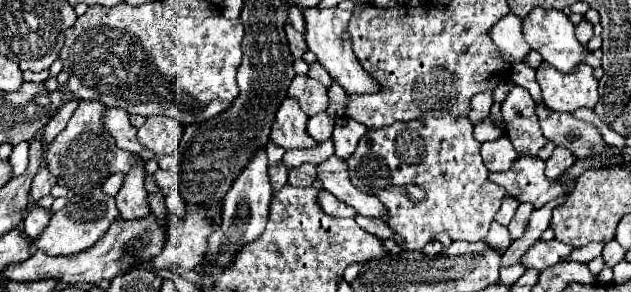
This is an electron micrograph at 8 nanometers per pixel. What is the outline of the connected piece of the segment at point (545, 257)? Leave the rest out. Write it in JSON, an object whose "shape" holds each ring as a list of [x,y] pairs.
{"shape":[[[556,239],[552,241],[536,241],[534,245],[528,247],[528,251],[520,257],[520,265],[524,265],[526,269],[536,269],[536,271],[544,271],[550,265],[556,265],[558,261],[562,261],[564,257],[568,257],[572,251],[570,245],[564,245]]]}

